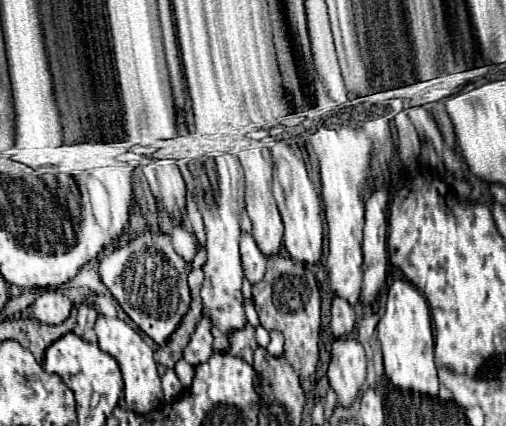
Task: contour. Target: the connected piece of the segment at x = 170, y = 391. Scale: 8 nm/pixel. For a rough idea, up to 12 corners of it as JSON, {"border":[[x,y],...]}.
{"border":[[174,369],[162,375],[162,389],[168,403],[180,395],[180,385]]}

